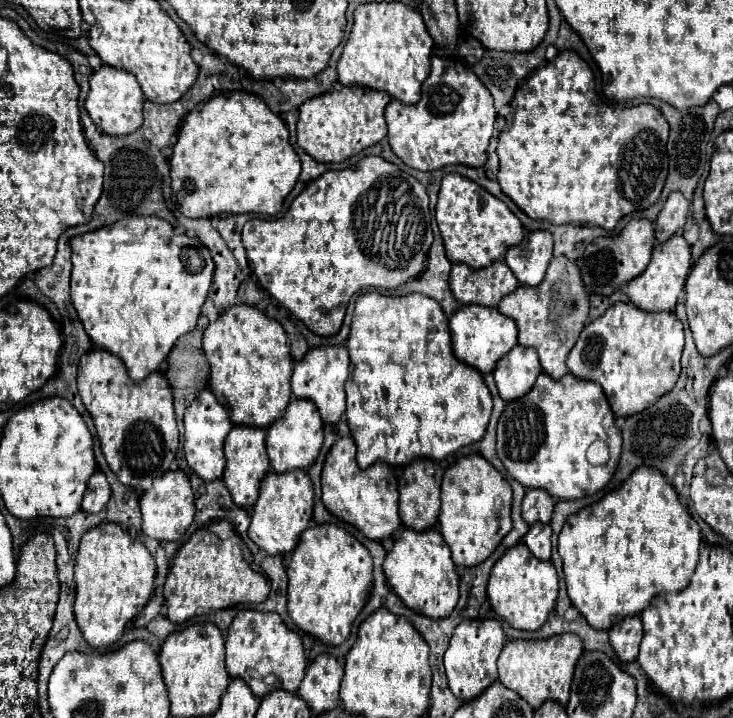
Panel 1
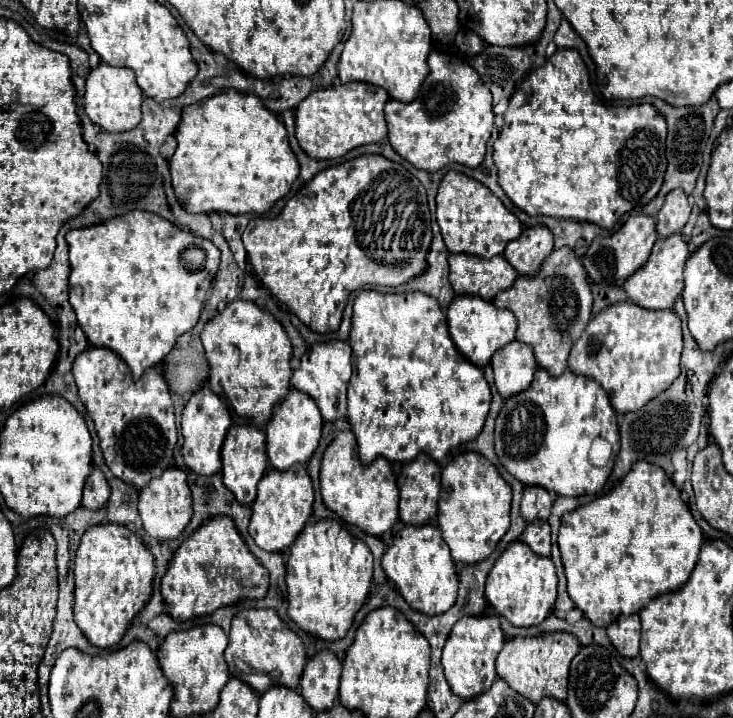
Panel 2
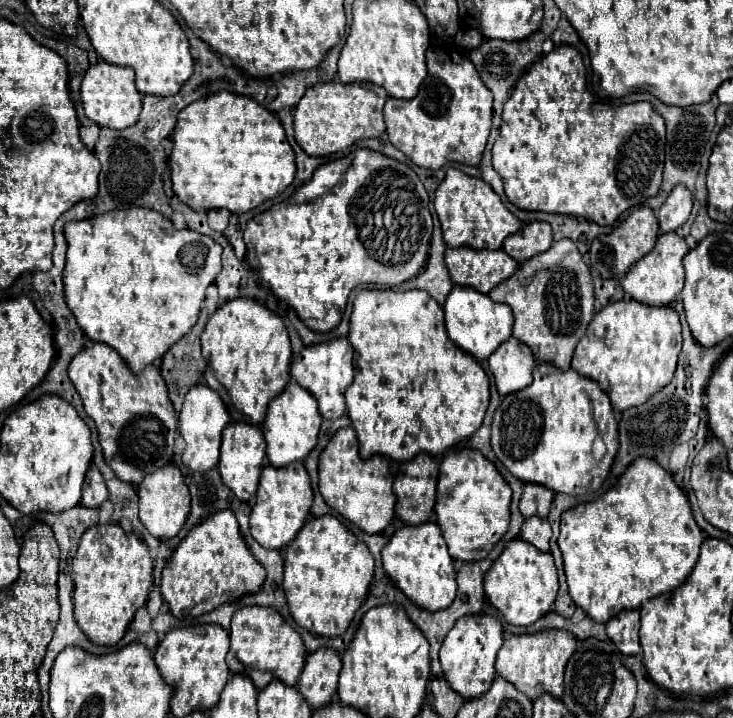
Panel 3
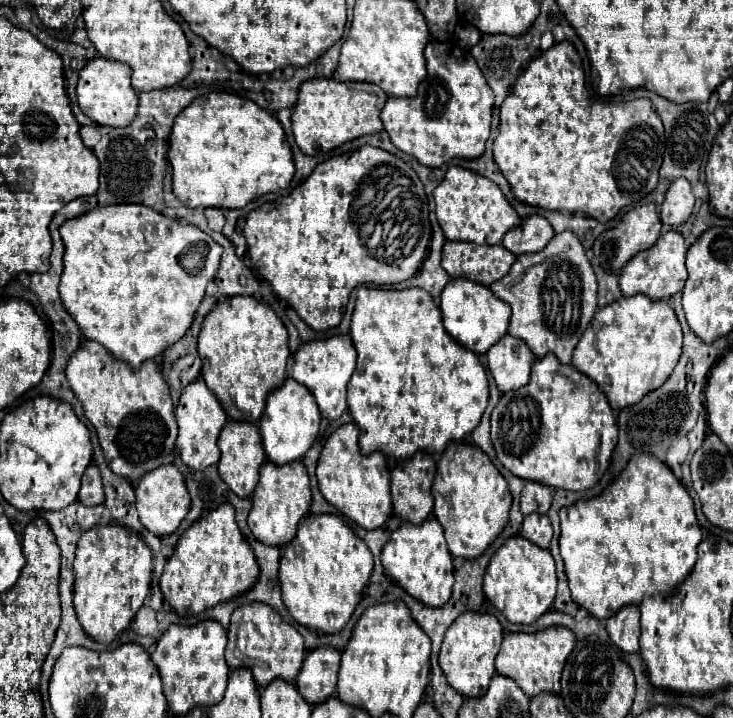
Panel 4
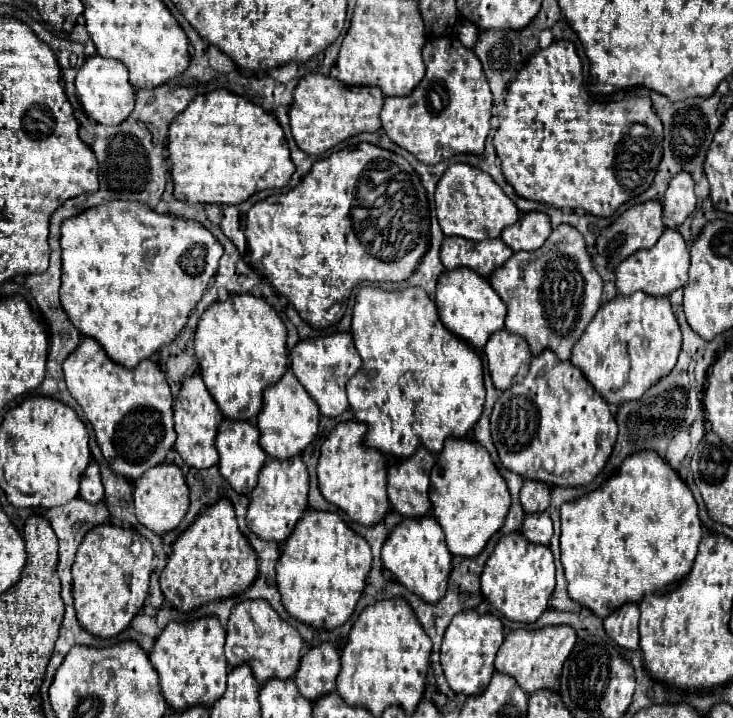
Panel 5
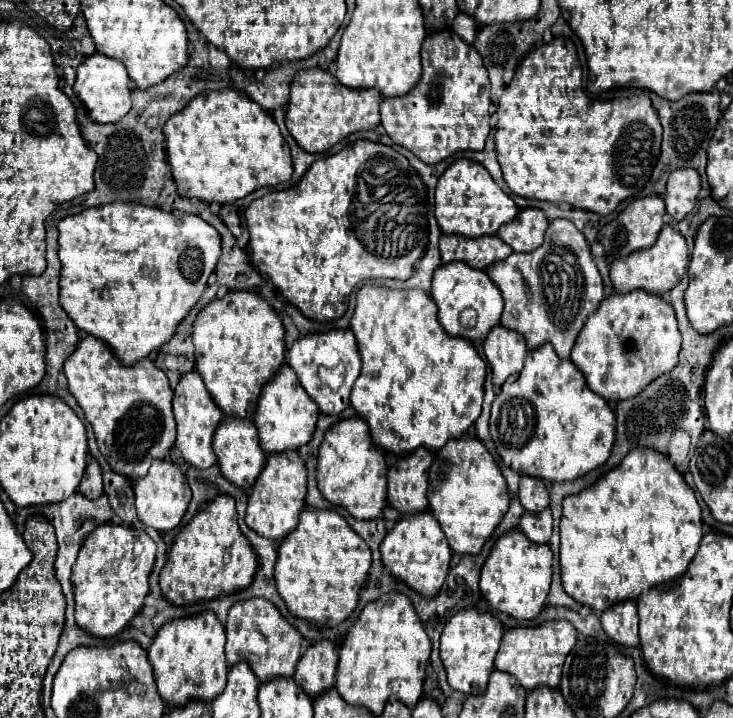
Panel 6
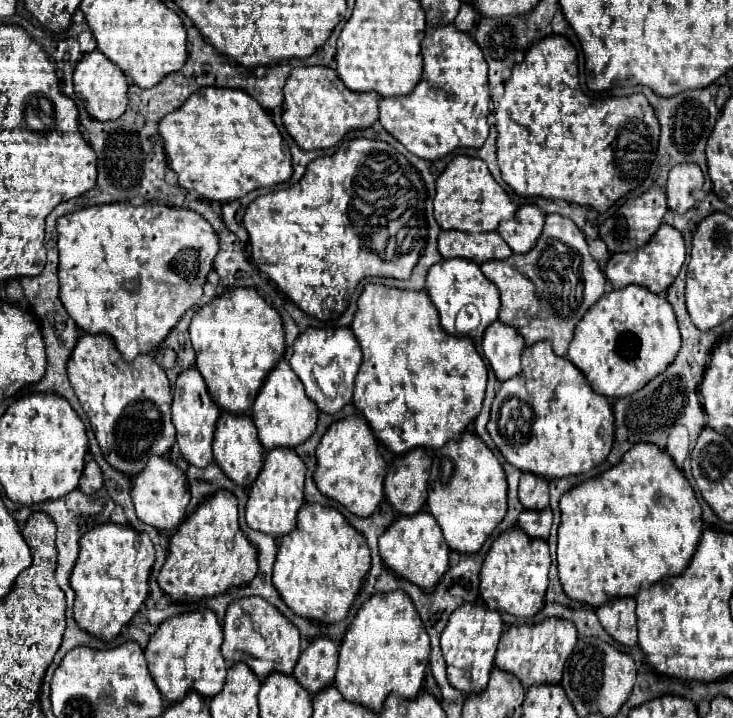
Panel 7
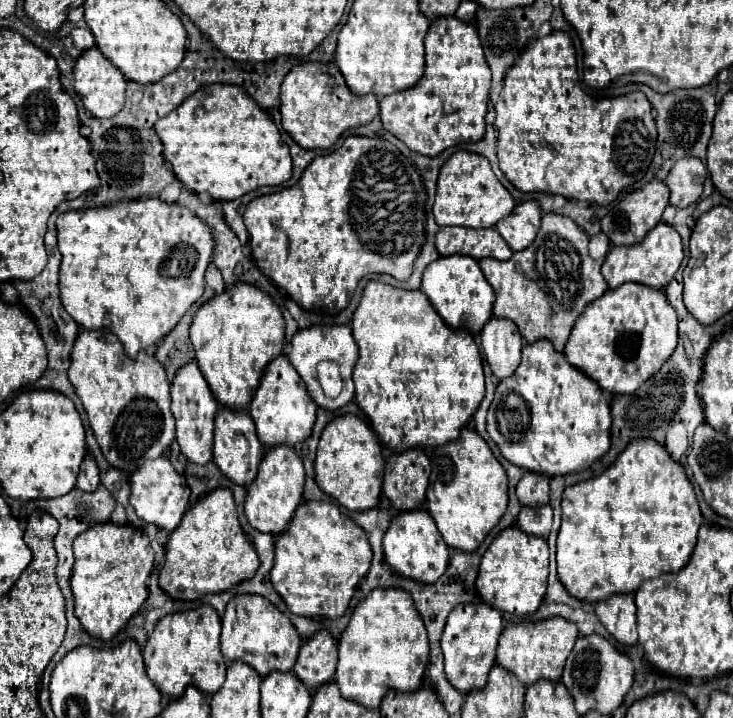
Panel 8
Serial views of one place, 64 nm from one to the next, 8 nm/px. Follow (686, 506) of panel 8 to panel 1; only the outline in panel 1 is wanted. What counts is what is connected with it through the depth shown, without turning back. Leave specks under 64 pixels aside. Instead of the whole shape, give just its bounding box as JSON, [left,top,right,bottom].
[558,466,700,630]

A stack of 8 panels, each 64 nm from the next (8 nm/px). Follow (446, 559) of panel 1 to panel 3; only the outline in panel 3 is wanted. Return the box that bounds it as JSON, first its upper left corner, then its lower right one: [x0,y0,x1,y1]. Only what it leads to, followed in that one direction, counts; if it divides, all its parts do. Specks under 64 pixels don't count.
[382,522,456,612]

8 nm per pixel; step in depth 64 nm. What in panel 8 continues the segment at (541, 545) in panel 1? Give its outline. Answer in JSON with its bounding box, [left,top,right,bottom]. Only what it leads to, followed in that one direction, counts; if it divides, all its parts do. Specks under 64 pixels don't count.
[516,504,552,538]

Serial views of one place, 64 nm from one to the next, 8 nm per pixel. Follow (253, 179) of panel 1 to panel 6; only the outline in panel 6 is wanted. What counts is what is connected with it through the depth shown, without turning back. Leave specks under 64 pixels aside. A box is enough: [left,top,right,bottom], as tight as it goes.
[162,88,294,204]

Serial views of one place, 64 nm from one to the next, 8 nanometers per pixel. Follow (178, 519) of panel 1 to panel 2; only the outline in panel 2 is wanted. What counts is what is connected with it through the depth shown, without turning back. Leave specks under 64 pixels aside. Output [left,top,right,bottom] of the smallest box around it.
[138,468,192,540]

